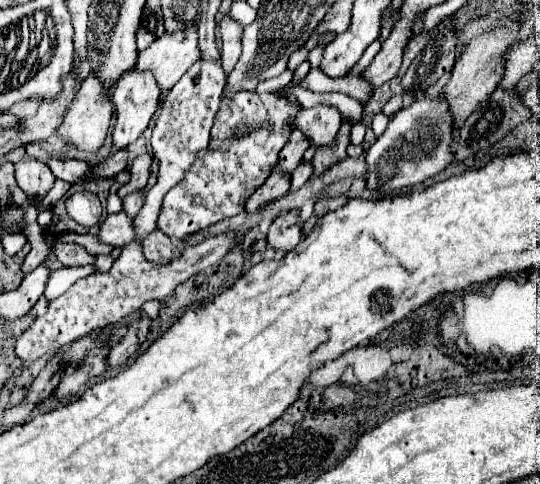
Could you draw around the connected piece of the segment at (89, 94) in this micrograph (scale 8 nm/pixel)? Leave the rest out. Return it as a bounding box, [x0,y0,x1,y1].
[56,76,112,154]

